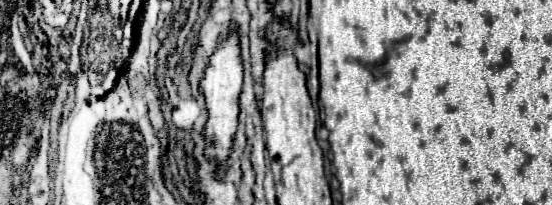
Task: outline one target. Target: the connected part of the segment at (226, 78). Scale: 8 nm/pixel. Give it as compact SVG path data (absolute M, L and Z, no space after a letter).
M231 36L221 42L219 50L211 56L211 66L205 72L205 78L201 80L201 90L207 100L207 110L209 110L209 120L205 124L205 136L213 142L211 148L207 148L207 156L215 158L217 164L221 164L227 154L231 152L231 142L233 134L237 128L237 98L241 92L243 84L243 66L241 66L241 56L239 56L239 46L237 38Z

